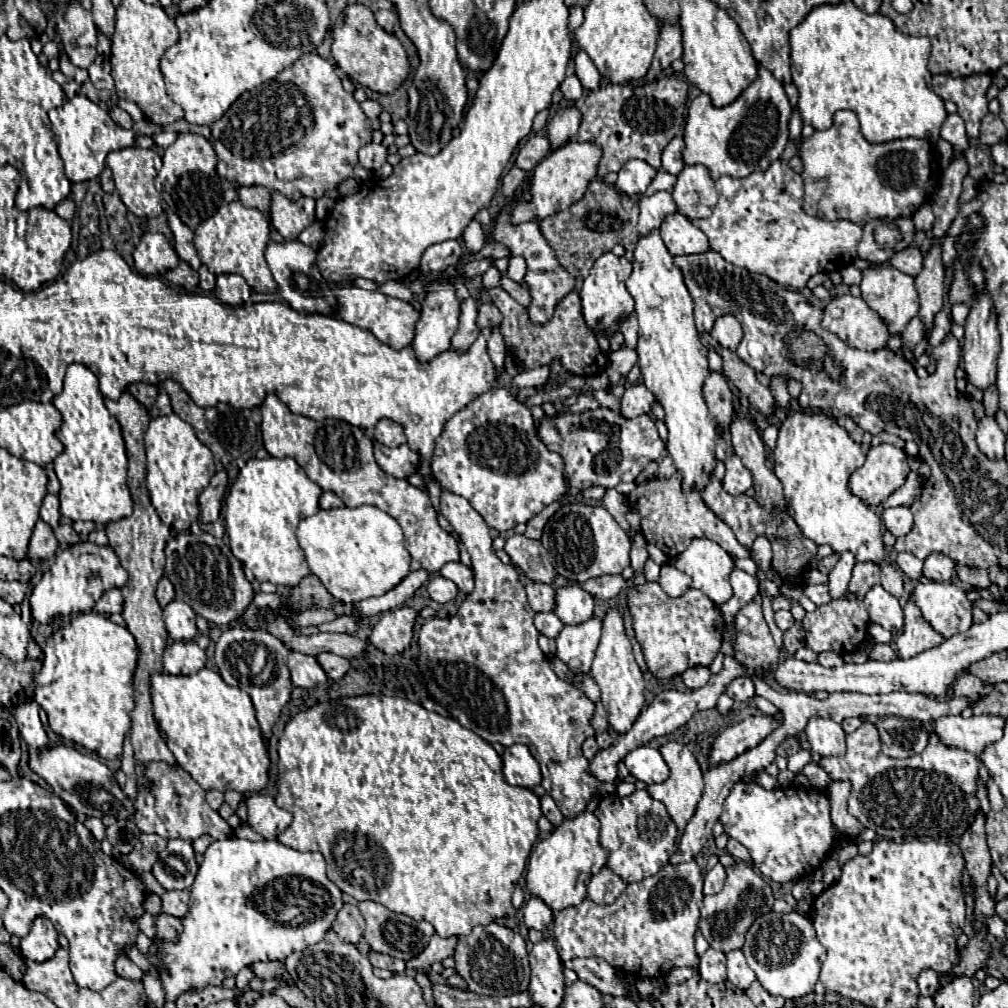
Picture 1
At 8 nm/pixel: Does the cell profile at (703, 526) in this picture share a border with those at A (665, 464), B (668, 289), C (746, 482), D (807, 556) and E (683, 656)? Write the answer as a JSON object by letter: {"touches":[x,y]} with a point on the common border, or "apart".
{"A":{"touches":[666,479]},"B":{"touches":[681,483]},"C":"apart","D":{"touches":[723,521]},"E":"apart"}

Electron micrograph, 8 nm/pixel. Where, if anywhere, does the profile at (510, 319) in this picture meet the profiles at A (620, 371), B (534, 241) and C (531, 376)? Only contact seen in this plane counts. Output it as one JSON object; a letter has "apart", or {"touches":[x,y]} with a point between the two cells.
{"A":{"touches":[607,361]},"B":{"touches":[553,313]},"C":{"touches":[537,367]}}

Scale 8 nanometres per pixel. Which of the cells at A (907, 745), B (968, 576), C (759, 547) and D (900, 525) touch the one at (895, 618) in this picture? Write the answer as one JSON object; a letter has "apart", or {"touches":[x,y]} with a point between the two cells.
{"A":"apart","B":"apart","C":"apart","D":"apart"}

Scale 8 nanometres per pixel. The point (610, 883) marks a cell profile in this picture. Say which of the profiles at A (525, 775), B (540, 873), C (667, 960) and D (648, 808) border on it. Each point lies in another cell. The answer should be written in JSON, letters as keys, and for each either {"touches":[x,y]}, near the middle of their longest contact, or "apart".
{"A":"apart","B":{"touches":[591,877]},"C":{"touches":[606,904]},"D":{"touches":[616,873]}}

